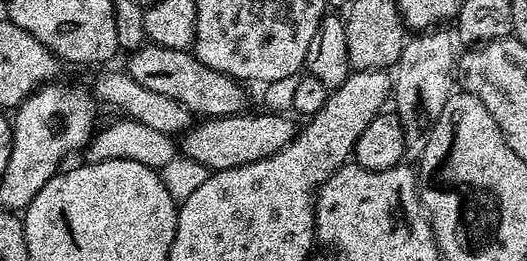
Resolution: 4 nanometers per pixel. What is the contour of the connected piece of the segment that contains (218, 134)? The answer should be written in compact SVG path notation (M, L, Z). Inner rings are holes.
M262 114L263 116L217 116L192 123L181 136L181 152L184 157L199 162L211 172L220 172L226 168L236 168L239 164L248 164L264 160L277 154L291 143L297 135L297 125L283 114Z

